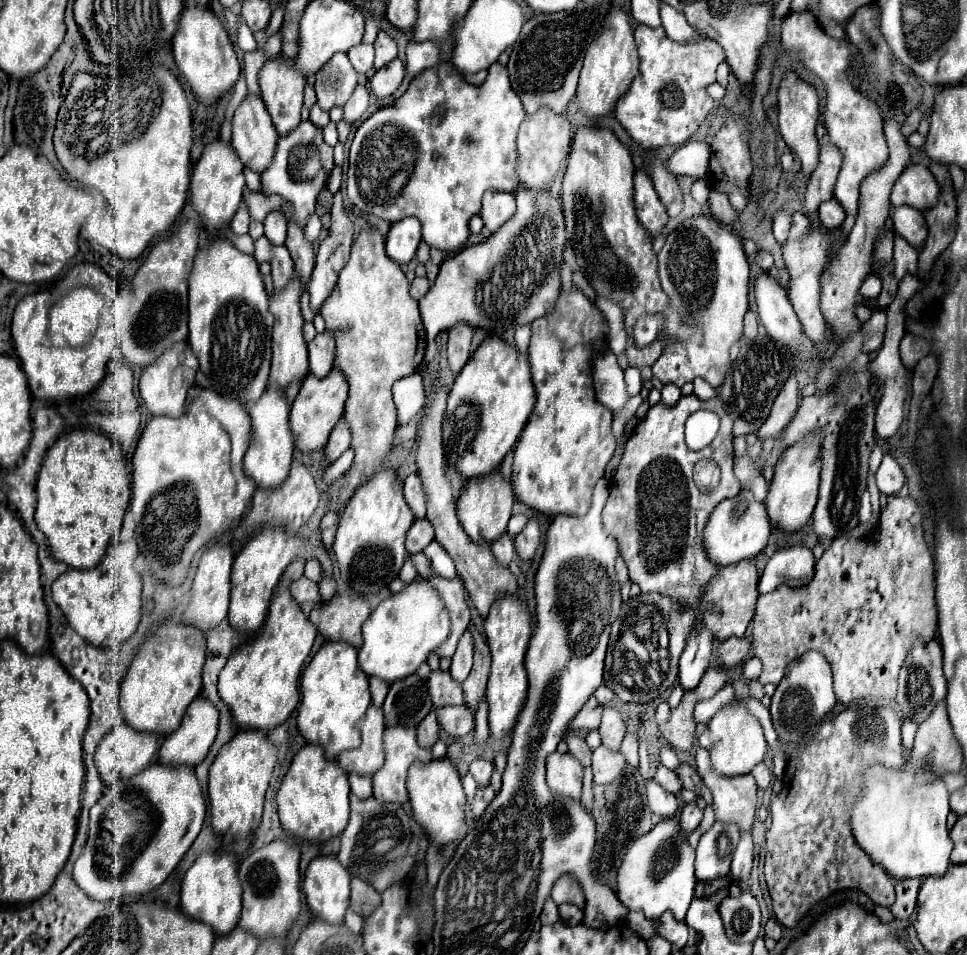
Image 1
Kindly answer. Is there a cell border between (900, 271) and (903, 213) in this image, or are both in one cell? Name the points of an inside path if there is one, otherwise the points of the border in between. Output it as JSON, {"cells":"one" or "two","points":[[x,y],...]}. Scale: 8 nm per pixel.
{"cells":"two","points":[[896,234],[902,236],[902,238],[905,238],[914,248],[916,248],[916,250],[919,251]]}

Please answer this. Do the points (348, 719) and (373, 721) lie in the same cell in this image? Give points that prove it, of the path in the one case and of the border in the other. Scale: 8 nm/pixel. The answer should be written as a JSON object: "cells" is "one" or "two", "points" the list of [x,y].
{"cells":"two","points":[[337,761],[337,757],[342,752],[353,750],[360,746],[361,732],[359,723],[371,705]]}

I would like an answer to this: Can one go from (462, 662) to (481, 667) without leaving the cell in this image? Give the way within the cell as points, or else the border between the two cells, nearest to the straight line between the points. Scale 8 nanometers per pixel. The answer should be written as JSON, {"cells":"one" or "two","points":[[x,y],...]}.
{"cells":"two","points":[[463,683],[464,680],[468,677],[468,674],[471,672],[475,656],[475,638],[473,637],[472,631],[469,629]]}

